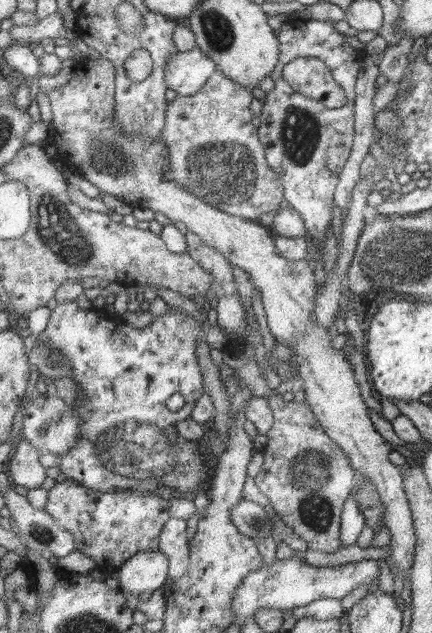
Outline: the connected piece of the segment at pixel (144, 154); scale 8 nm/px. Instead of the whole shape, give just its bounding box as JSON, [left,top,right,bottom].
[48,59,415,579]

